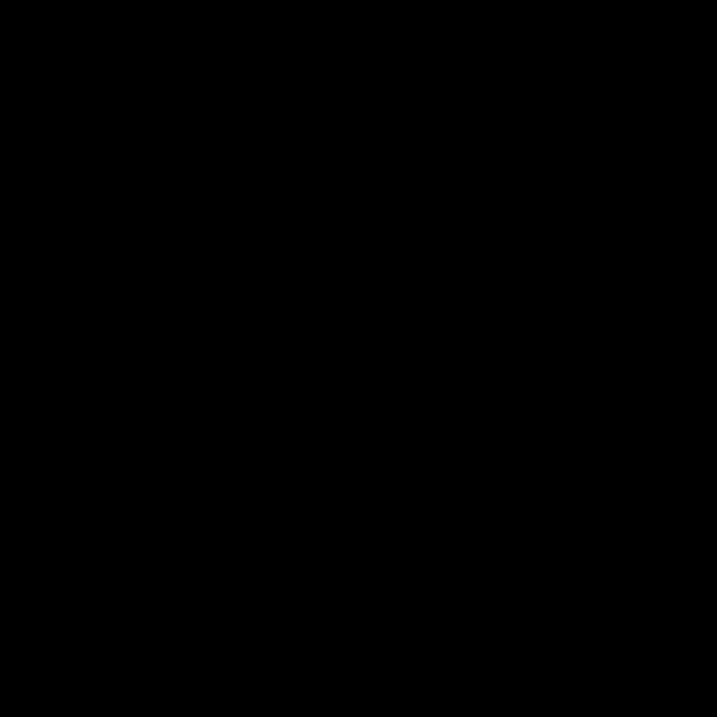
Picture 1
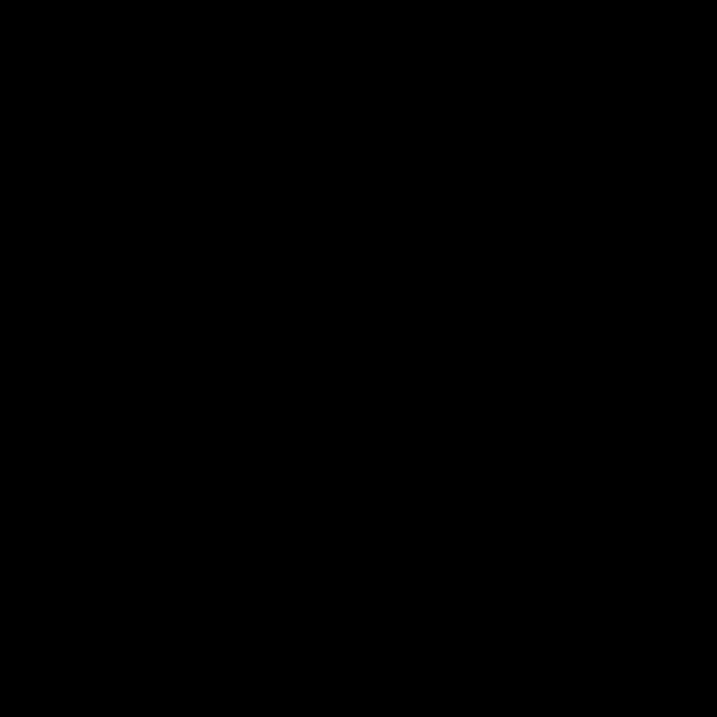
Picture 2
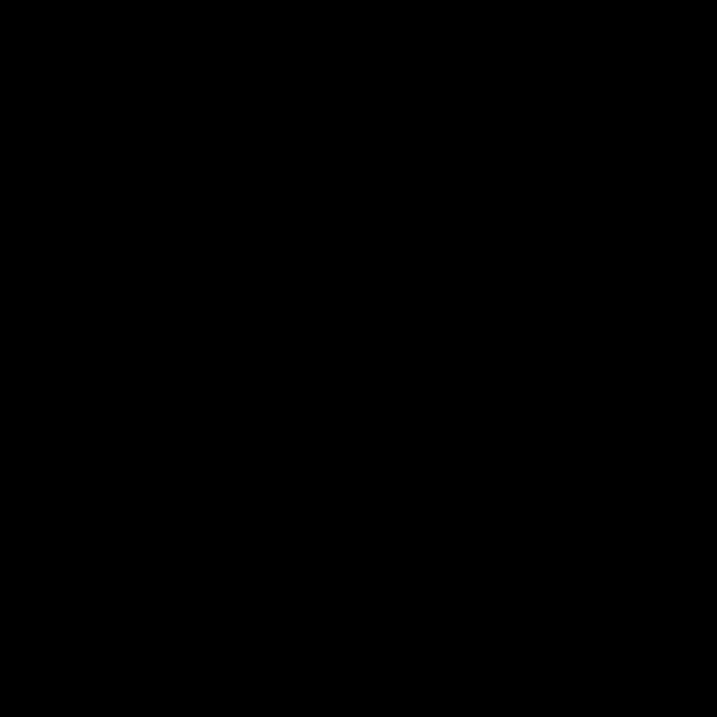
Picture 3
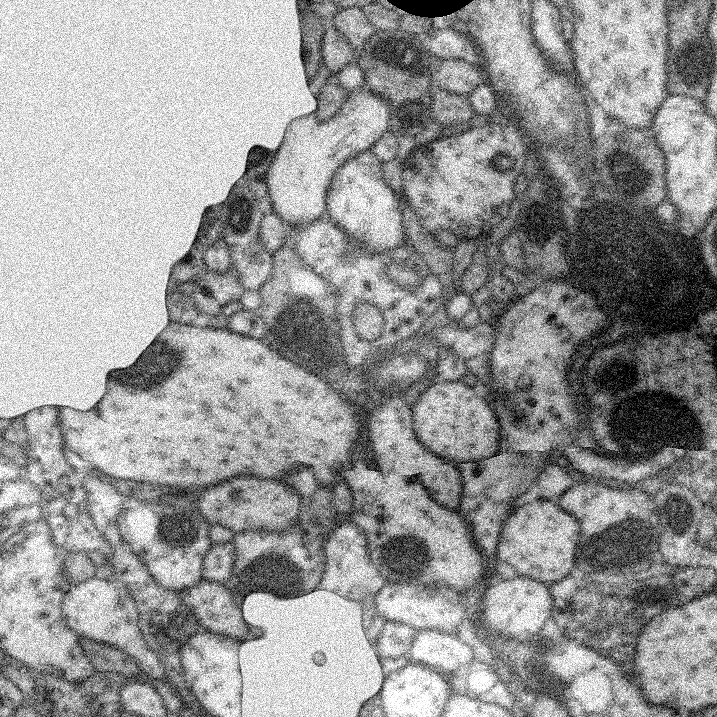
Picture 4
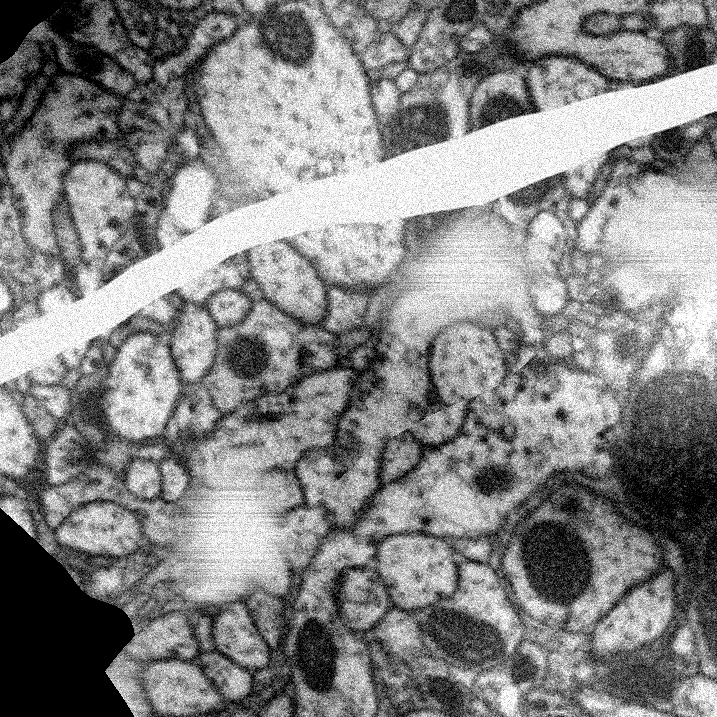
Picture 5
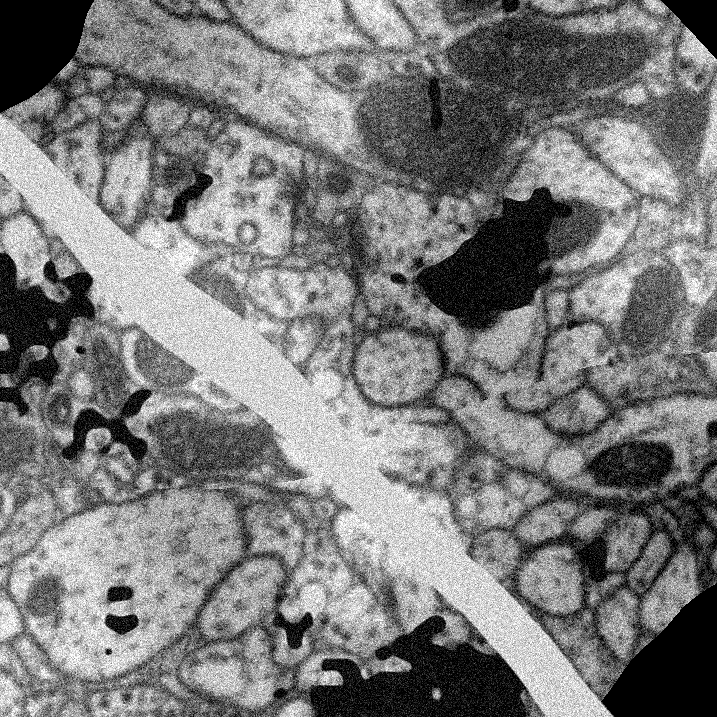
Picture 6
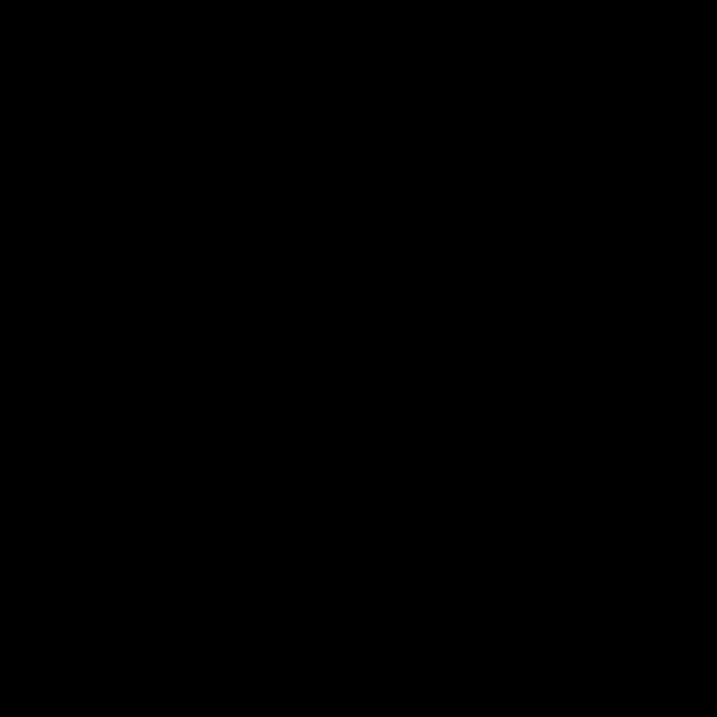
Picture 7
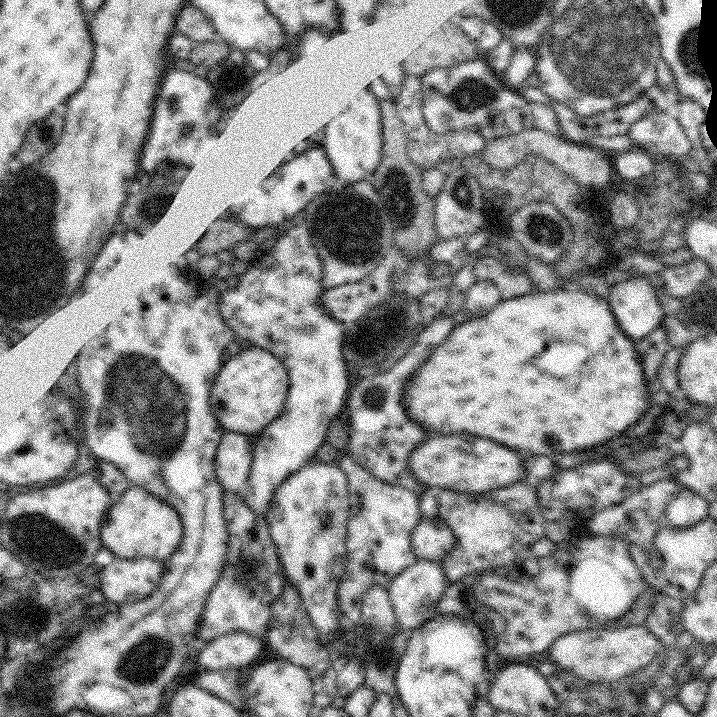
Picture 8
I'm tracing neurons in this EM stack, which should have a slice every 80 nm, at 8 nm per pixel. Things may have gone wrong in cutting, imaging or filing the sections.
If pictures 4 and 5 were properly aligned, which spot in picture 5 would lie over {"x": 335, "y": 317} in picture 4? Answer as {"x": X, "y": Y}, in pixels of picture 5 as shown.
{"x": 470, "y": 213}

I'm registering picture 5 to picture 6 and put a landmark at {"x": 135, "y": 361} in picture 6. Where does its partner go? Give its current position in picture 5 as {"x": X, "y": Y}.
{"x": 504, "y": 89}

